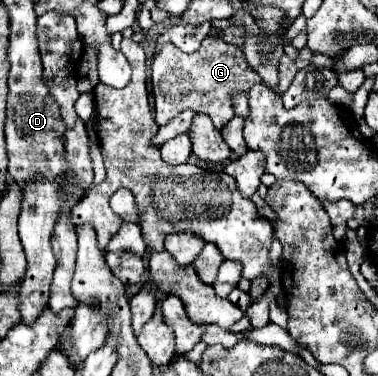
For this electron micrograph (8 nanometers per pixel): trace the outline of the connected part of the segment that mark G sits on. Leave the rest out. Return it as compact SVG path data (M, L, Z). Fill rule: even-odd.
M212 29L210 37L202 41L202 47L196 53L184 53L176 45L162 45L160 53L154 55L150 67L152 93L154 93L154 113L156 123L166 125L176 113L184 109L194 109L196 113L206 113L216 129L222 129L232 117L234 109L230 103L230 95L238 89L248 91L254 83L260 83L258 73L254 73L240 47L228 45L216 37L216 29Z

